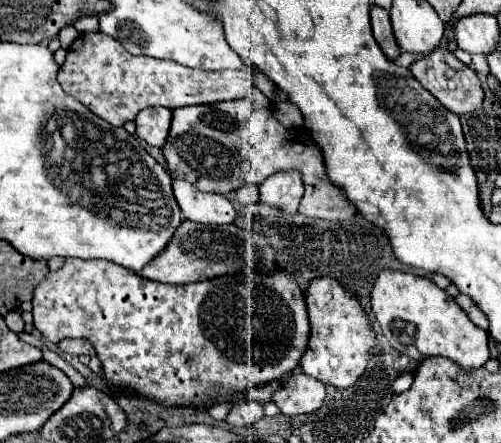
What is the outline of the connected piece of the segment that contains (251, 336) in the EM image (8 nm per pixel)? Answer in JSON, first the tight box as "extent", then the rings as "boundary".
{"extent":[33,258,309,410],"boundary":[[[67,258],[63,268],[49,272],[47,278],[35,288],[33,294],[33,306],[35,306],[35,328],[53,344],[59,344],[65,338],[85,338],[93,344],[93,348],[99,352],[99,360],[103,366],[103,378],[121,390],[127,390],[135,396],[145,396],[165,408],[197,408],[197,410],[209,410],[213,404],[233,404],[235,396],[239,394],[249,394],[255,390],[255,386],[265,386],[275,380],[285,378],[289,372],[293,372],[299,366],[299,358],[309,342],[309,320],[307,320],[307,306],[303,292],[299,286],[295,286],[295,278],[279,266],[275,274],[261,276],[255,274],[253,270],[237,272],[237,274],[225,274],[219,278],[203,280],[203,282],[191,282],[185,286],[171,286],[171,284],[161,284],[153,280],[145,280],[137,274],[131,274],[131,270],[117,266],[109,260],[77,260],[77,258]]]}

